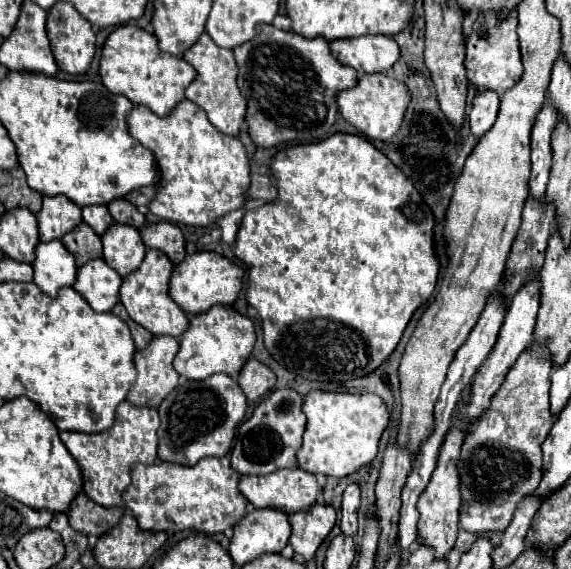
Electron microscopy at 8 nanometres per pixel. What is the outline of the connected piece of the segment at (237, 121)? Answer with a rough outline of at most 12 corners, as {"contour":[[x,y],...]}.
{"contour":[[203,33],[183,59],[197,69],[185,97],[225,135],[245,125],[231,49]]}

